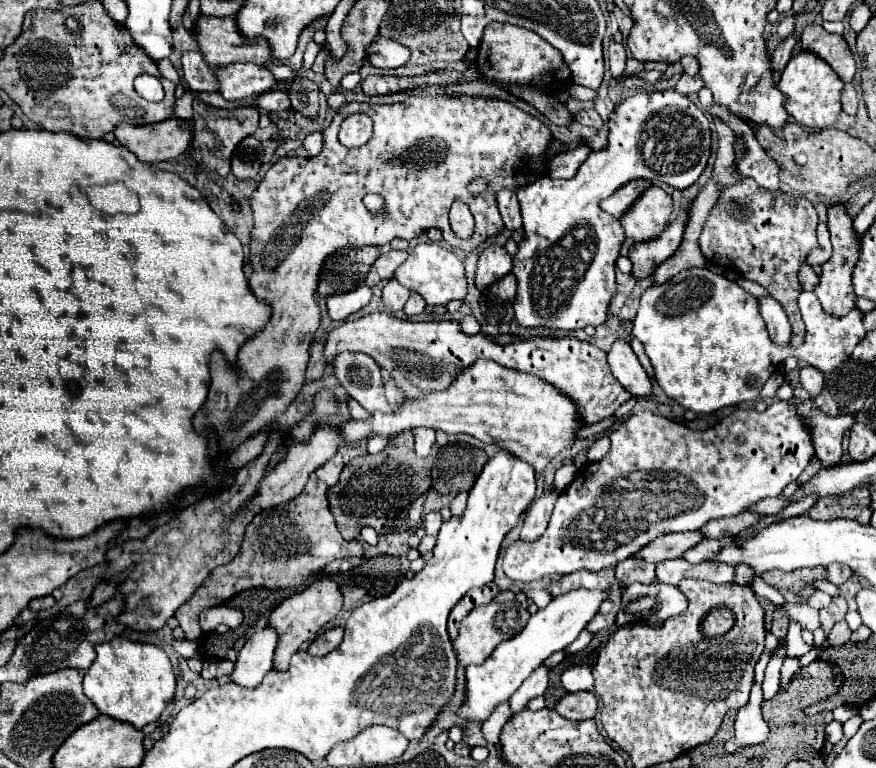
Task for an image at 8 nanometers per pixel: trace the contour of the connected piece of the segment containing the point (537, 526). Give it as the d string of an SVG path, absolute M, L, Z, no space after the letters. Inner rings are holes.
M547 492L545 496L541 496L539 500L535 500L529 506L529 510L525 512L525 522L523 522L523 530L521 530L523 540L533 542L533 540L541 538L541 534L547 530L555 500L557 500L557 496L553 492Z

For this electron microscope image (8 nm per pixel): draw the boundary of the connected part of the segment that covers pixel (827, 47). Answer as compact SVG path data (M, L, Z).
M809 24L803 30L803 48L819 54L845 84L853 80L857 66L843 36L829 34L821 24Z

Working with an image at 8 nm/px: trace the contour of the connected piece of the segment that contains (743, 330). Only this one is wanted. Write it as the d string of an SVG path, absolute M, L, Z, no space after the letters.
M691 268L673 276L663 286L651 286L641 296L639 312L633 320L633 336L645 346L663 392L697 414L713 414L719 408L757 398L763 382L787 358L787 350L777 350L769 342L757 298L745 292L735 280L713 274L707 268Z

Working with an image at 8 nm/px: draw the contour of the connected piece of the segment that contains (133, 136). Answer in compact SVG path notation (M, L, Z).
M171 118L169 122L153 126L119 124L113 134L121 146L149 164L181 156L191 142L191 124L181 118Z

